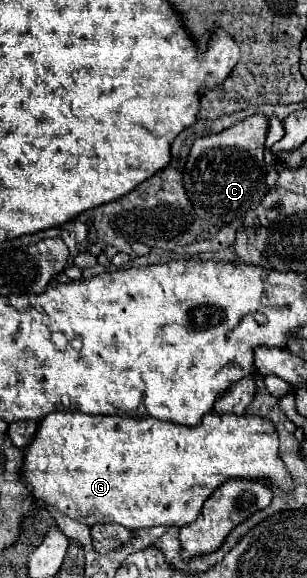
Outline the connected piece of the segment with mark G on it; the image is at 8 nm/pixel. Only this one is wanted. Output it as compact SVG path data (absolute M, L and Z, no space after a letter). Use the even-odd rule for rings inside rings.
M48 413L36 429L34 439L24 449L22 481L30 489L34 501L42 501L70 519L86 525L118 523L126 529L152 525L192 523L202 503L218 485L232 477L268 479L280 489L290 491L290 475L278 457L278 435L274 425L264 417L250 415L218 415L206 413L196 427L186 429L170 421L154 421L154 417L90 417L84 413Z

